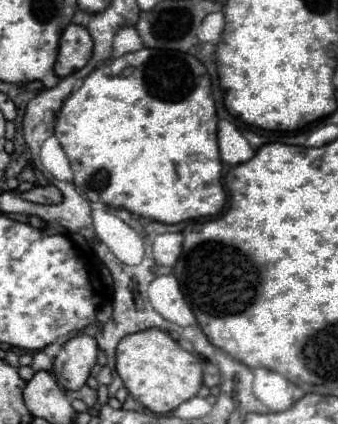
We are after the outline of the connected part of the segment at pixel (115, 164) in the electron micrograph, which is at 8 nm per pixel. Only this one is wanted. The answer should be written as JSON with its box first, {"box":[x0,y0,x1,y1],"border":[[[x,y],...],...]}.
{"box":[54,47,227,223],"border":[[[144,47],[94,69],[62,105],[56,115],[54,135],[72,165],[74,185],[90,201],[122,207],[150,221],[182,223],[219,215],[225,208],[227,194],[220,181],[222,161],[218,155],[216,123],[218,117],[206,67],[188,53]]]}

